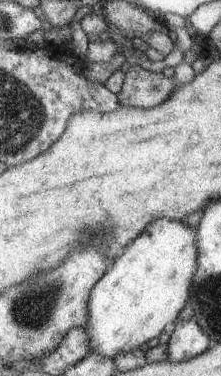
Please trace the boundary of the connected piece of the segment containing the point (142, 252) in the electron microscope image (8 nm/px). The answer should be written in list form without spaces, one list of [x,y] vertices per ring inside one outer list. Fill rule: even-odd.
[[[157,219],[147,225],[147,229],[133,239],[131,245],[123,249],[123,253],[113,259],[109,271],[95,283],[95,287],[89,293],[87,301],[87,317],[89,323],[85,327],[89,335],[91,353],[103,355],[107,359],[113,359],[115,355],[125,355],[135,349],[145,349],[147,341],[153,337],[159,337],[163,327],[167,323],[173,323],[177,313],[183,309],[187,295],[191,295],[193,275],[197,271],[197,233],[191,227],[181,225],[181,221],[167,221]]]

